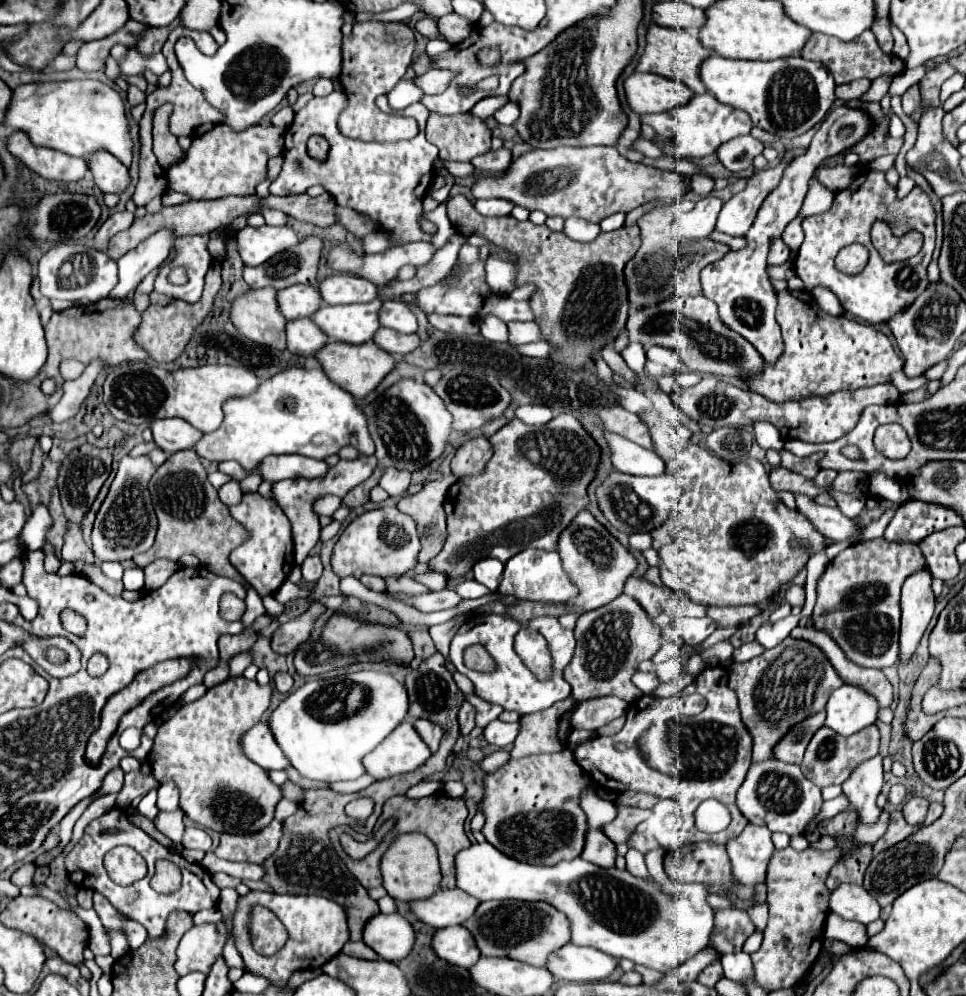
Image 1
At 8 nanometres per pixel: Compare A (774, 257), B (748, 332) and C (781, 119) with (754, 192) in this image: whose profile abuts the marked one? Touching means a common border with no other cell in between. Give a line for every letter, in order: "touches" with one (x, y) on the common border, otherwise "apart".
A: apart
B: touches (767, 198)
C: apart

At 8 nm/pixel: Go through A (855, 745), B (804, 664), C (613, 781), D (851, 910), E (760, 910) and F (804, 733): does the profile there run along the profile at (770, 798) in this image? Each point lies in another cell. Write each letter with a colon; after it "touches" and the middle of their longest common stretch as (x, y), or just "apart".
A: touches (808, 778)
B: touches (763, 761)
C: touches (736, 793)
D: apart
E: apart
F: touches (787, 762)

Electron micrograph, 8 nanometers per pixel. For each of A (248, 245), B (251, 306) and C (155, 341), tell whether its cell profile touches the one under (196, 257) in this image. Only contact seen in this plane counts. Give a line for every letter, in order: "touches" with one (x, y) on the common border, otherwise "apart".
A: apart
B: apart
C: touches (203, 287)

